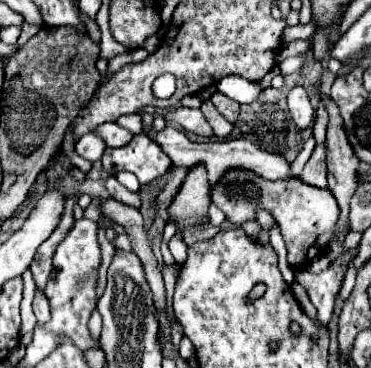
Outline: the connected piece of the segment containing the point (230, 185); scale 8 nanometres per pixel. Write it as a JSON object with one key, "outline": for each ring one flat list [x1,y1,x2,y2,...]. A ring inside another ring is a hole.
{"outline":[[230,170,224,174,222,182,214,188,212,200,236,226,240,226,244,220,252,220,256,216,256,208,268,210,278,222,288,248,288,264,292,268,304,268,314,256,322,254,322,248,336,236,336,224,340,218,338,202,330,190,306,186,304,182,298,182,298,178,270,182,250,174,248,170],[322,236,326,236,326,244,320,244]]}

